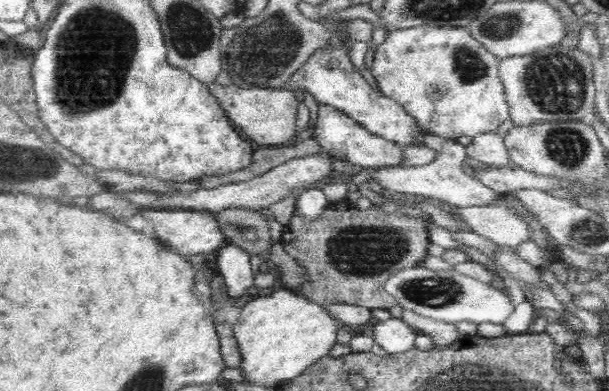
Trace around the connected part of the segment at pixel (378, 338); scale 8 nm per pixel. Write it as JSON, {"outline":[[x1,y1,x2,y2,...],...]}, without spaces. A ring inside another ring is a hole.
{"outline":[[391,318,377,321,373,325,374,343,380,345,388,354,404,354,415,347,415,336,419,332,402,319]]}

